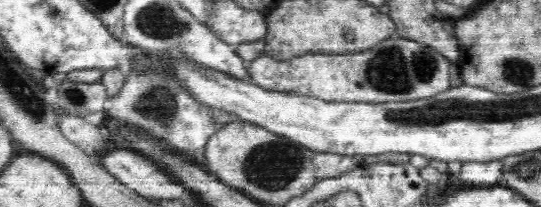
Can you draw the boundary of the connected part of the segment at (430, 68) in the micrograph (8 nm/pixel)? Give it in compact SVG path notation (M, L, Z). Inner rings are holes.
M397 36L382 40L370 49L347 54L306 54L288 61L260 56L248 64L249 76L260 87L312 96L327 102L408 102L441 94L451 87L451 61L417 40Z

